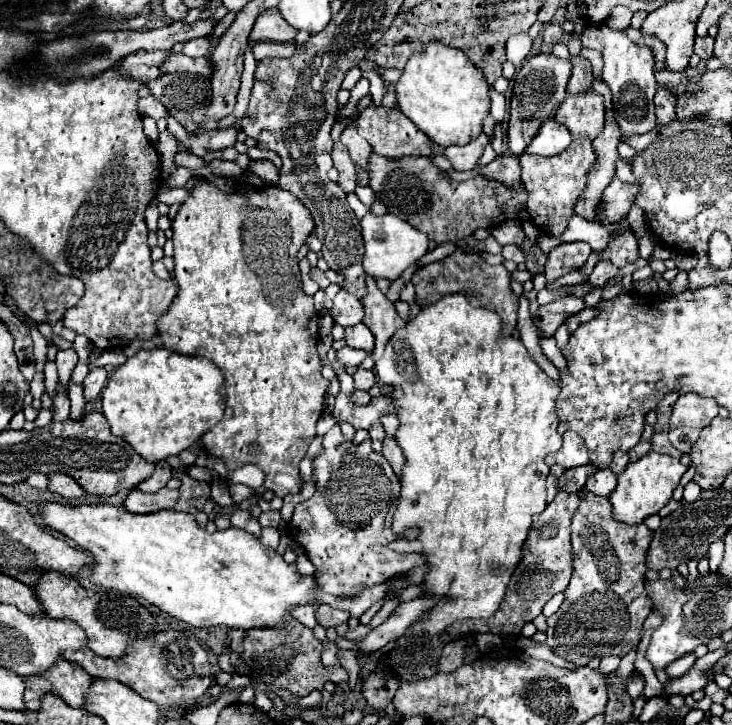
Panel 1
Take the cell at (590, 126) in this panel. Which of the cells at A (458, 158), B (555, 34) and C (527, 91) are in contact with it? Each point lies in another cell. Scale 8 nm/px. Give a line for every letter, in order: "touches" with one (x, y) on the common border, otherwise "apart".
A: apart
B: apart
C: touches (559, 106)

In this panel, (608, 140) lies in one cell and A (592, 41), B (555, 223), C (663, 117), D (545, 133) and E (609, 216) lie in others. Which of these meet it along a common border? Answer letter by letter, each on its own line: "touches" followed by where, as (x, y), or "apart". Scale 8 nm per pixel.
A: touches (612, 107)
B: touches (586, 176)
C: apart
D: apart
E: touches (603, 191)

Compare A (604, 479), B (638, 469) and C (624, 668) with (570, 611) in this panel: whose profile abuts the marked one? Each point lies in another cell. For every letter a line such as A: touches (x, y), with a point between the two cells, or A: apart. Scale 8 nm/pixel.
A: touches (597, 495)
B: touches (619, 521)
C: touches (629, 651)

